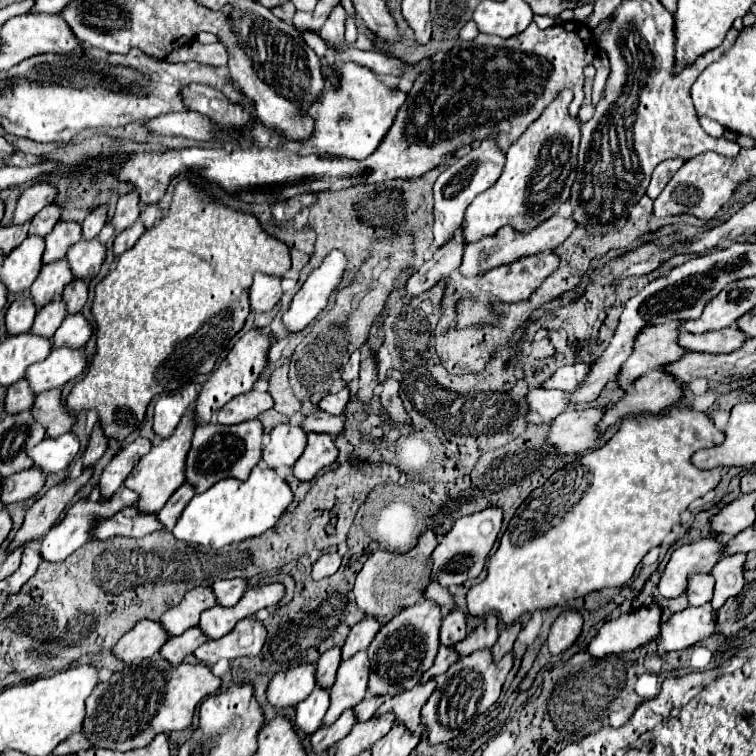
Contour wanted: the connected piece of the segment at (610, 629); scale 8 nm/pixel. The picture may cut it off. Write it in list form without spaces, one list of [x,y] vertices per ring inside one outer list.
[[[649,606],[609,620],[601,626],[599,634],[591,640],[585,652],[591,658],[603,658],[609,654],[635,650],[659,636],[659,616],[661,608]]]

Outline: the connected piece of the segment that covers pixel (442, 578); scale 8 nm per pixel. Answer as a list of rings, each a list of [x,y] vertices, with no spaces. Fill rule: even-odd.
[[[487,508],[483,512],[471,514],[471,516],[461,516],[449,534],[441,540],[441,544],[435,548],[431,560],[433,560],[433,576],[441,586],[459,586],[469,578],[477,578],[487,562],[487,556],[497,540],[497,534],[503,524],[503,514],[499,508]]]

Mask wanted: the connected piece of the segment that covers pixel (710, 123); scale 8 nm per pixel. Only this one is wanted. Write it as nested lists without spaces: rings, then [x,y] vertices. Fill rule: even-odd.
[[[698,114],[698,116],[699,122],[705,132],[713,137],[723,137],[724,128],[718,122],[715,122],[714,120],[711,120],[711,118],[701,114]]]

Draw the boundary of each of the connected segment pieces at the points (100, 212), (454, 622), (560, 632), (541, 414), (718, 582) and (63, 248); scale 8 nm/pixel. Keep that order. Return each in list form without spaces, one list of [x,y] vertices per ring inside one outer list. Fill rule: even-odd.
[[[107,206],[95,208],[95,210],[85,218],[85,222],[83,222],[83,238],[85,238],[85,240],[93,240],[93,238],[101,232],[101,228],[105,226],[105,222],[107,222]]]
[[[457,608],[457,610],[449,612],[449,616],[443,618],[439,640],[441,640],[443,646],[451,648],[457,642],[461,642],[465,636],[467,636],[467,630],[465,630],[465,614]]]
[[[575,610],[563,612],[551,626],[551,632],[547,638],[549,652],[561,654],[567,648],[571,648],[575,644],[577,636],[581,634],[581,626],[583,626],[583,618],[579,612],[575,612]]]
[[[547,388],[531,390],[527,396],[529,402],[527,420],[539,426],[547,424],[549,420],[555,420],[557,416],[561,416],[561,412],[573,408],[569,404],[569,396],[571,396],[569,392],[561,392],[561,390],[547,390]]]
[[[735,554],[735,556],[723,556],[711,570],[715,578],[715,592],[711,598],[711,608],[719,610],[727,598],[737,596],[743,588],[743,562],[745,554]]]
[[[57,222],[53,232],[45,236],[45,254],[43,264],[63,260],[67,250],[81,240],[81,226],[77,222]]]

